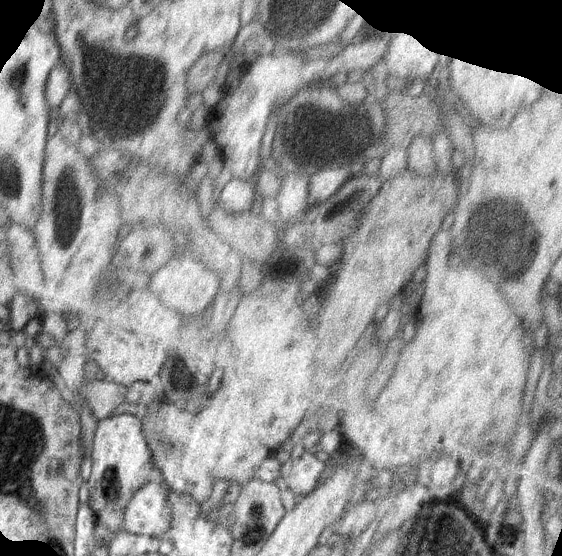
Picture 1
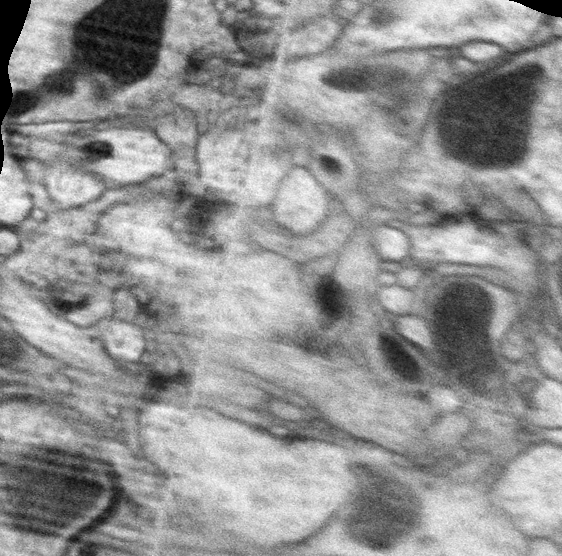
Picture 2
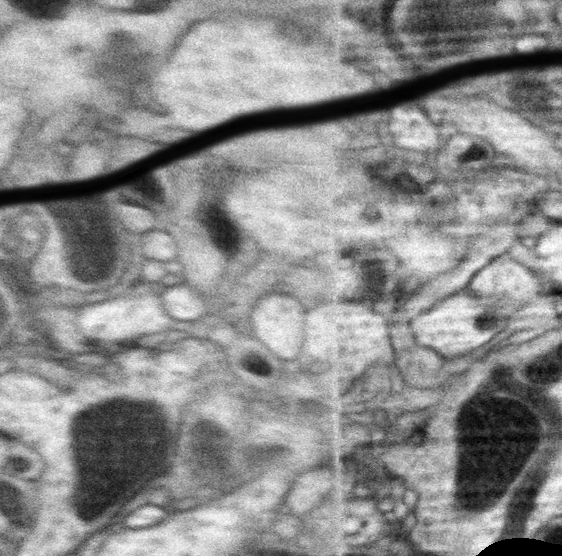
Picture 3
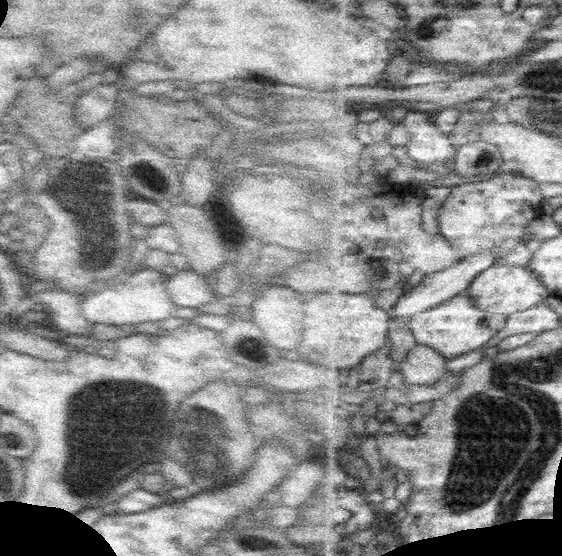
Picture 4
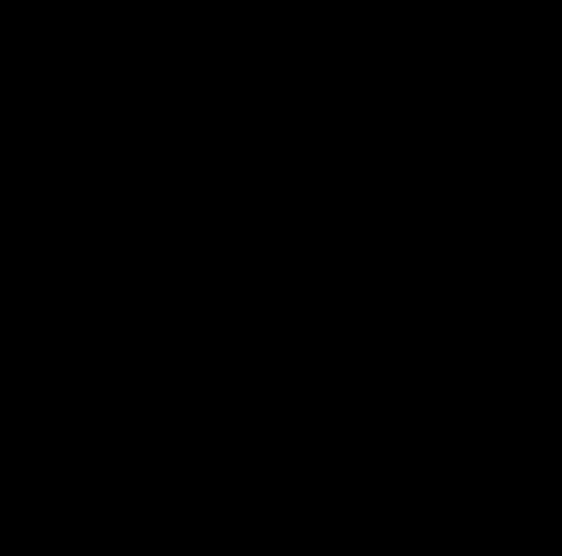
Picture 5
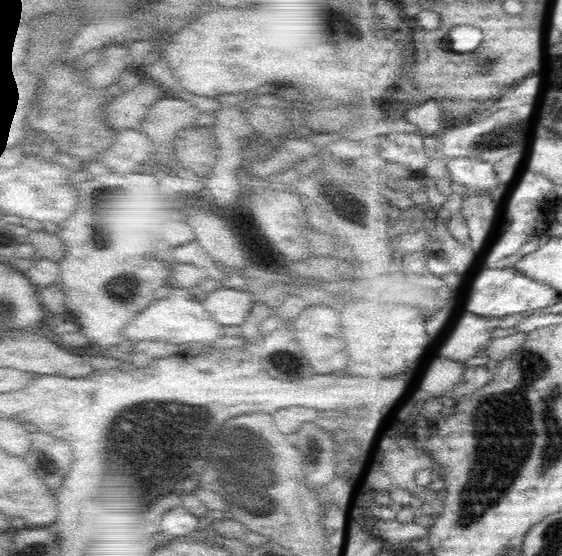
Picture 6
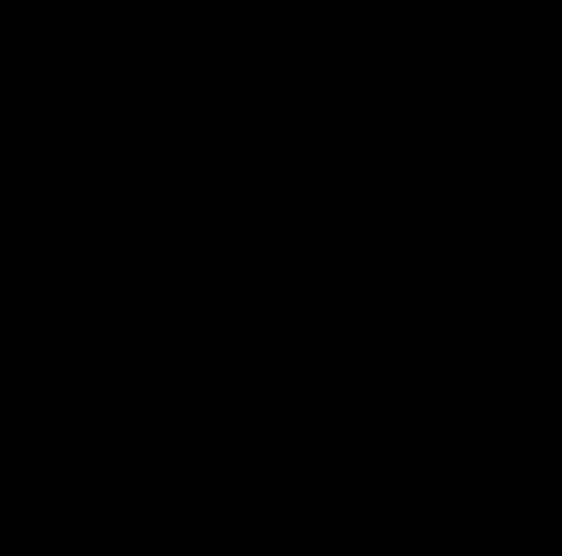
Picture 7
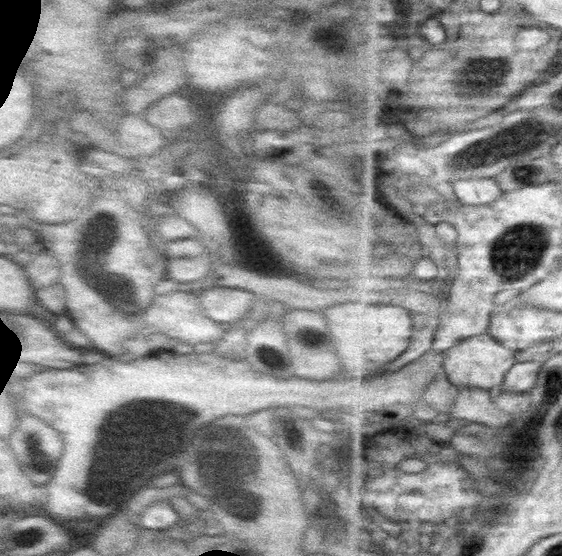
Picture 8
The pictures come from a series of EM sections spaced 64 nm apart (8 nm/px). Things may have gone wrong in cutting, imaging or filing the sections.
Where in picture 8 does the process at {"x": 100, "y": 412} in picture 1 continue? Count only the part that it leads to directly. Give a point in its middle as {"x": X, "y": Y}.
{"x": 472, "y": 404}

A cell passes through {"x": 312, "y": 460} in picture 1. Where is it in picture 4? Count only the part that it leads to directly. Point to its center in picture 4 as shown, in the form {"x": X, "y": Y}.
{"x": 427, "y": 145}

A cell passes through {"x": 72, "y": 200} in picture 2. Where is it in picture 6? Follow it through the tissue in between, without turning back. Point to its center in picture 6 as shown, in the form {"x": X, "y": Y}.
{"x": 494, "y": 294}

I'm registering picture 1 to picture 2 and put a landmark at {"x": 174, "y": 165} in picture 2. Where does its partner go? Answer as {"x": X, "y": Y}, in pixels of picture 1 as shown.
{"x": 133, "y": 405}

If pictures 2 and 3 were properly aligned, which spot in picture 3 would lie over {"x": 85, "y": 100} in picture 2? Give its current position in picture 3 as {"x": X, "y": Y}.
{"x": 513, "y": 365}

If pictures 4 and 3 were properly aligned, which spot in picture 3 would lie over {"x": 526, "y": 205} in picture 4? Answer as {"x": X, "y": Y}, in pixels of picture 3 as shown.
{"x": 521, "y": 201}

